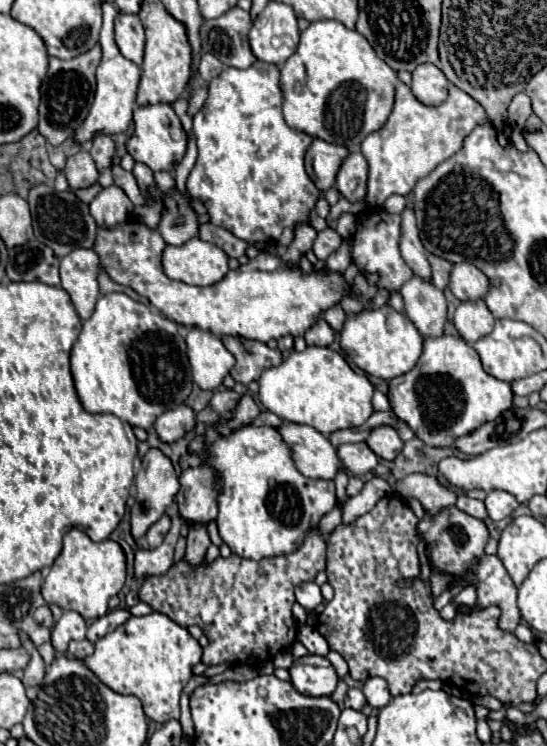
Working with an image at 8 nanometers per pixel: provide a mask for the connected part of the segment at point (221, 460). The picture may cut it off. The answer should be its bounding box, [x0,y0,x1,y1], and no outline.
[188,426,336,560]

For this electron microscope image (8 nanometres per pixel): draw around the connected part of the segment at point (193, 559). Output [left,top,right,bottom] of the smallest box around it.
[184,526,210,566]

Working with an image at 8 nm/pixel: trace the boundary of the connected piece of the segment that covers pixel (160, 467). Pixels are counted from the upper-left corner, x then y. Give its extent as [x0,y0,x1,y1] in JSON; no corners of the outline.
[130,448,180,542]

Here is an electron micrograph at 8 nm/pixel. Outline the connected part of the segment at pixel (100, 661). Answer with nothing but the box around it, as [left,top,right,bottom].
[84,612,202,722]

